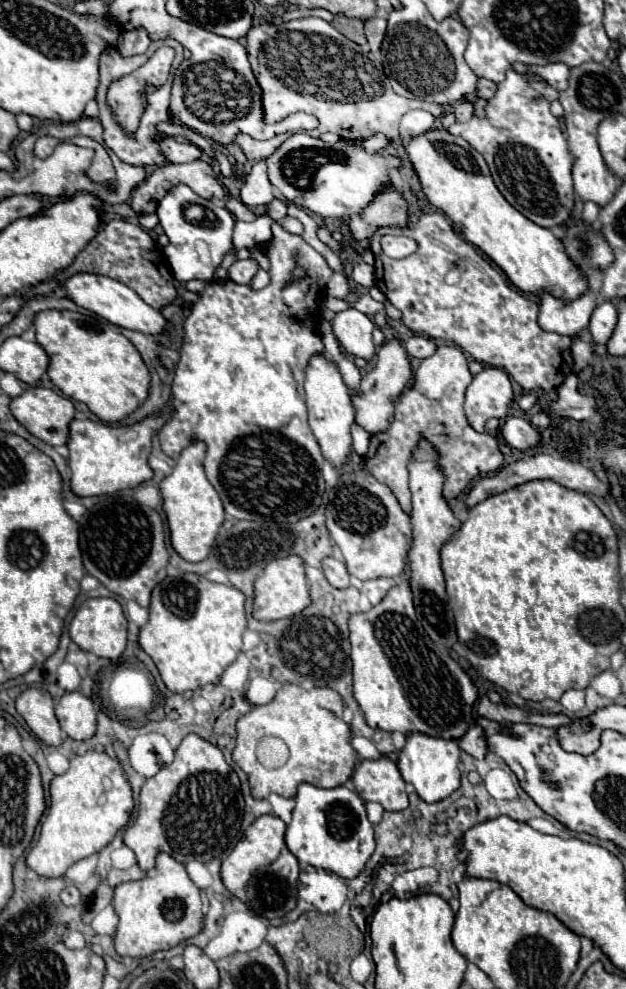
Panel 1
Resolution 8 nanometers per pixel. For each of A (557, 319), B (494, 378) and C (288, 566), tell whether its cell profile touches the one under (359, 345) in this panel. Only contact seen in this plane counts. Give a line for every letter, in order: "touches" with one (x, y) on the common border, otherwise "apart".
A: apart
B: apart
C: apart

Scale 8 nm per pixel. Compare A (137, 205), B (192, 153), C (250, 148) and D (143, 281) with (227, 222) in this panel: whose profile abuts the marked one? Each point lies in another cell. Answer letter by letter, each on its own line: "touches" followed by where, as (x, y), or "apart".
A: touches (192, 190)
B: apart
C: apart
D: touches (168, 266)

